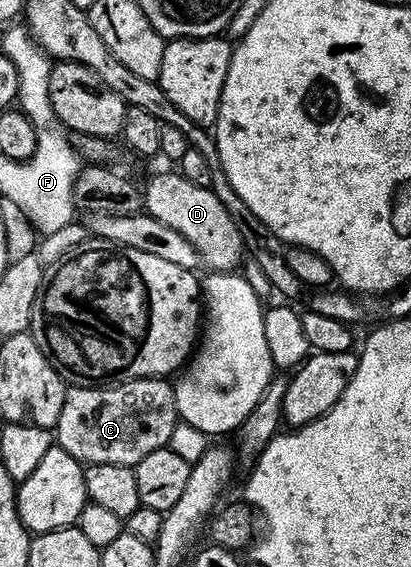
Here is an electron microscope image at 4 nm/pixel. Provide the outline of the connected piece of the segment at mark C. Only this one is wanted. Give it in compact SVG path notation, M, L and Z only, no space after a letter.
M138 378L137 380L129 380L128 382L117 382L114 384L96 384L94 386L71 386L65 396L65 404L61 404L61 416L57 420L57 424L53 427L54 441L65 452L69 452L69 456L73 456L81 464L121 464L122 466L134 467L141 460L145 460L145 456L149 456L149 452L157 452L164 449L170 443L173 436L173 428L176 422L180 421L179 410L175 407L175 387L167 378Z

